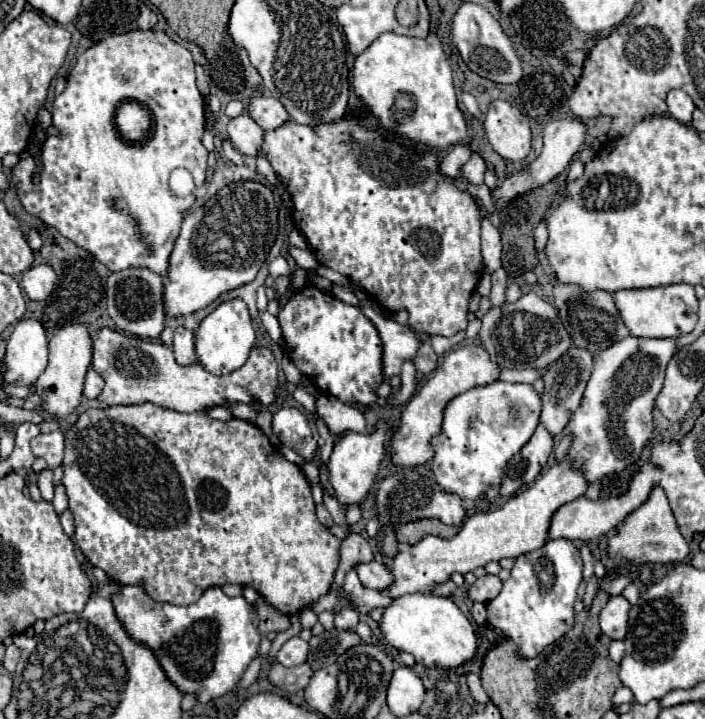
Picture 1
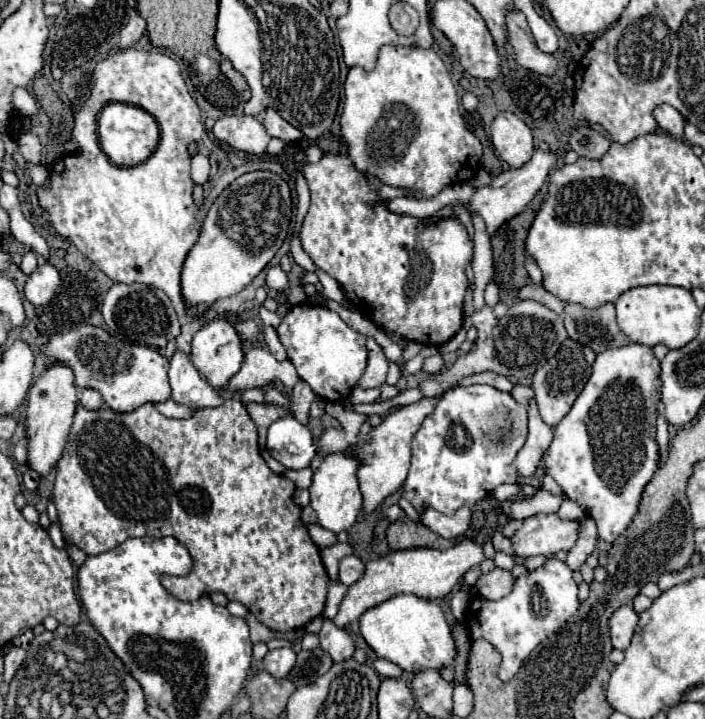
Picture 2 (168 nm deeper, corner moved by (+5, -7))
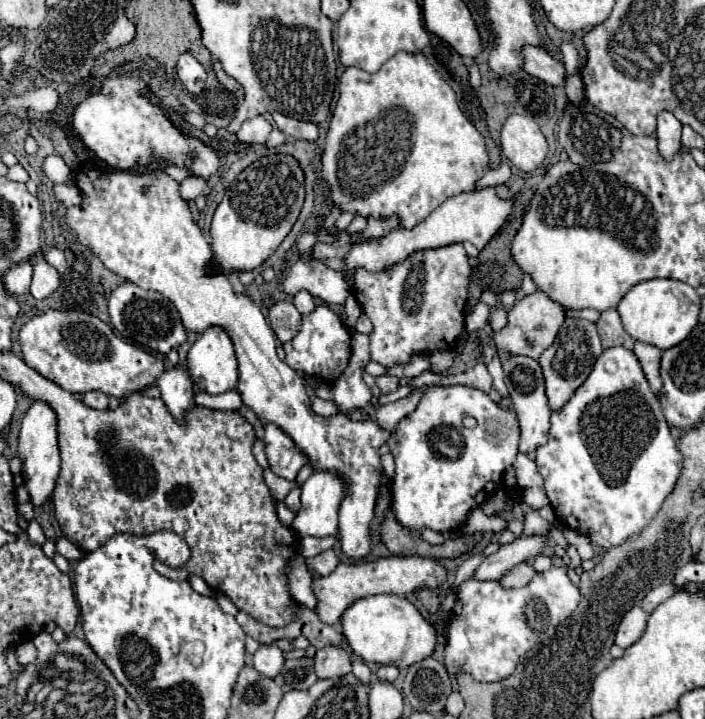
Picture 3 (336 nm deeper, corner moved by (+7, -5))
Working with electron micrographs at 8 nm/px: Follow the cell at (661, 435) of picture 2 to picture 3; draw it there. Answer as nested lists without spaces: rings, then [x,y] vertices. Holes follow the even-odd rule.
[[[637,341],[633,353],[635,353],[635,357],[639,359],[639,363],[641,363],[641,367],[643,367],[643,373],[645,373],[645,377],[647,377],[651,389],[659,395],[659,389],[661,389],[661,385],[663,385],[663,381],[661,381],[661,377],[659,377],[661,349]]]

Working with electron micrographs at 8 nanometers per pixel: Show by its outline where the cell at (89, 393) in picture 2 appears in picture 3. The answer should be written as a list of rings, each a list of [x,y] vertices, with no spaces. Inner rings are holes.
[[[89,391],[83,395],[83,403],[93,409],[109,409],[109,397],[101,391]]]

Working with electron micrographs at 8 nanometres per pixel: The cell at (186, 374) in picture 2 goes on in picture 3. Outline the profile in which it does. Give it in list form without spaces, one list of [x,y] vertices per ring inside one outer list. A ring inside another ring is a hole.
[[[173,367],[157,379],[157,387],[161,389],[161,399],[175,421],[185,423],[185,413],[195,405],[195,391],[189,373],[181,367]]]

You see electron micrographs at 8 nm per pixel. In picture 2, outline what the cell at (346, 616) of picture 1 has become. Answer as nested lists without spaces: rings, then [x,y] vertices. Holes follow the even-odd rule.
[[[325,619],[325,623],[323,623],[323,627],[319,631],[319,639],[321,639],[321,647],[333,657],[333,661],[349,659],[355,651],[349,631],[333,625],[333,621],[329,621],[329,619]]]

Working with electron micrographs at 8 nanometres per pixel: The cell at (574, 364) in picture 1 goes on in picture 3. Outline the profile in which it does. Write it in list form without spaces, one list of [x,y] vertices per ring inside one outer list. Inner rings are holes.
[[[567,317],[563,321],[563,325],[555,337],[555,343],[547,351],[543,351],[543,355],[539,357],[543,375],[545,375],[549,407],[553,411],[561,409],[569,401],[569,397],[575,393],[575,389],[589,377],[589,373],[601,353],[603,353],[603,347],[601,347],[601,339],[597,335],[595,323],[585,321],[585,319],[575,319],[575,317]]]

